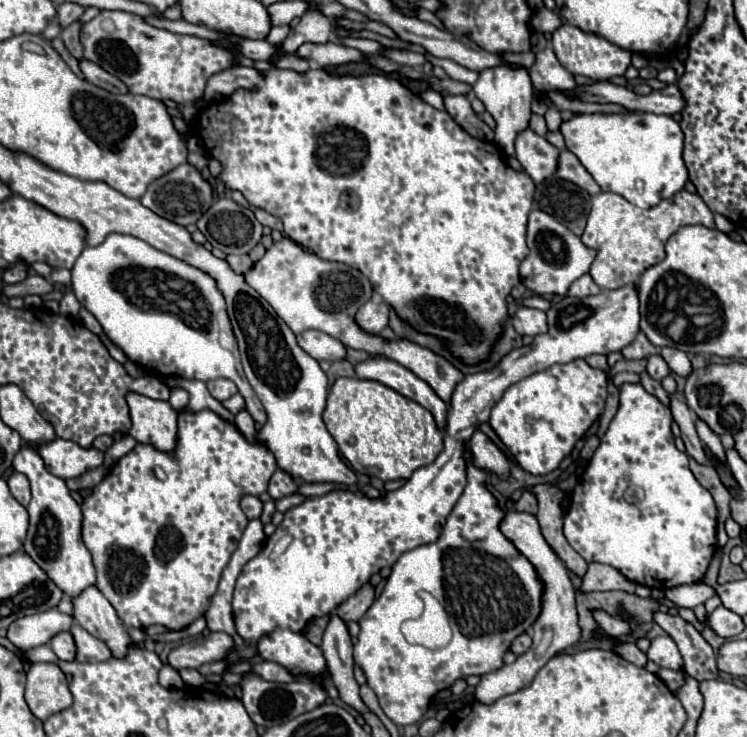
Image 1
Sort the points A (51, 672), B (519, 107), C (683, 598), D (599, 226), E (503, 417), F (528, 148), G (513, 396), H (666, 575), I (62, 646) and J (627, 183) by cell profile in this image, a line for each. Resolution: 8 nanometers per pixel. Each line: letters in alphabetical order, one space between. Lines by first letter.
A
B
C
D
E G
F
H
I
J

